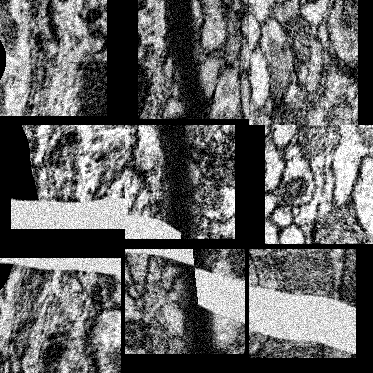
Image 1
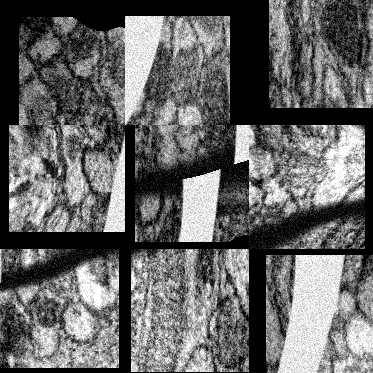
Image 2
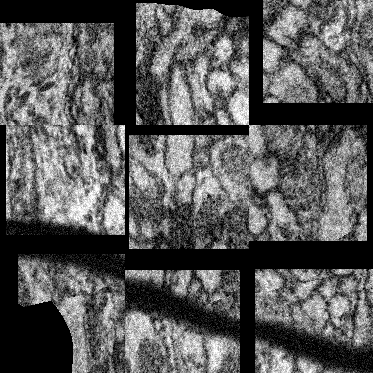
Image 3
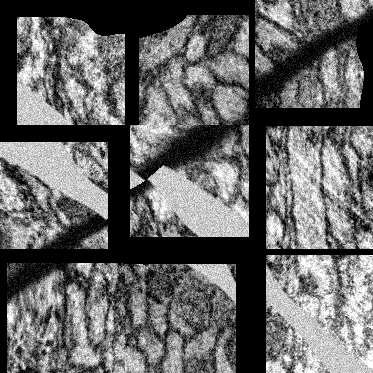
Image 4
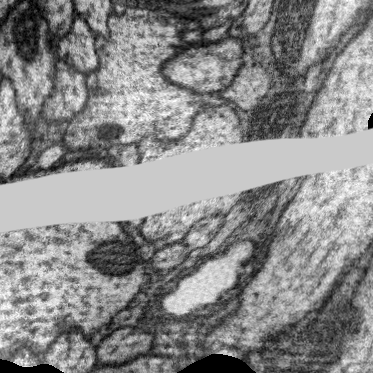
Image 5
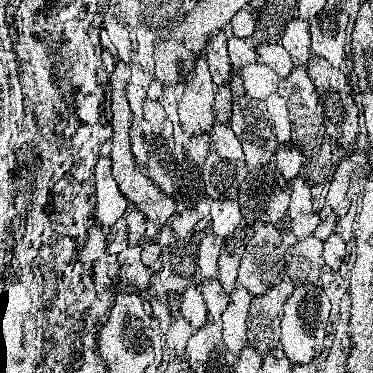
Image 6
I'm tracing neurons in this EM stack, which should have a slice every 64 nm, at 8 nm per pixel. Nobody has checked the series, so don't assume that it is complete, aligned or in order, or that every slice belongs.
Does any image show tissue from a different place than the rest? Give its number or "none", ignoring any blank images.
5

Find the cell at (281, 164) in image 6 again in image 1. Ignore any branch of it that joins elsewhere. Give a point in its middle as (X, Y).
(285, 126)

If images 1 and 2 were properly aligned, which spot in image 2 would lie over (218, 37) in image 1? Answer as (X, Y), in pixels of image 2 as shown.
(275, 342)

